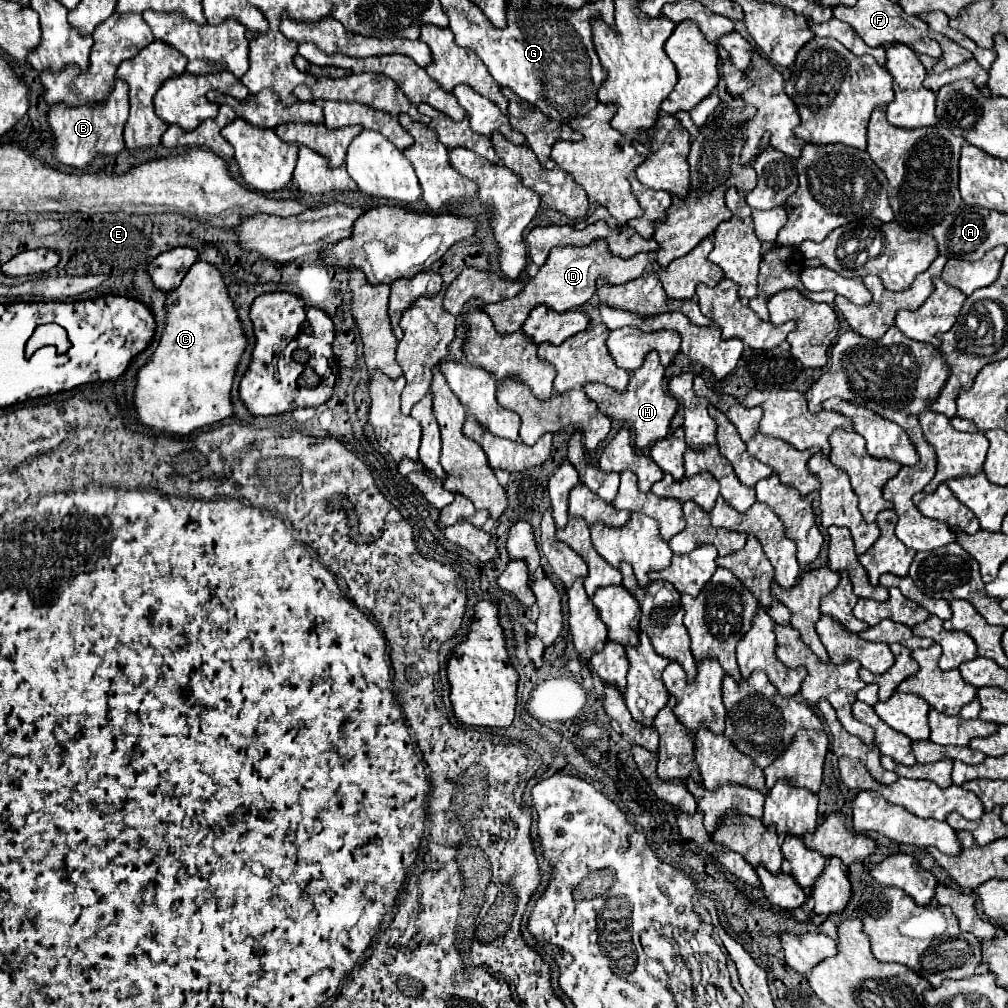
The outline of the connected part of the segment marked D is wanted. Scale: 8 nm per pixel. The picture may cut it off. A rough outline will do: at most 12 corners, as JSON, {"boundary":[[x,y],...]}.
{"boundary":[[606,242],[562,246],[522,292],[482,310],[514,334],[536,306],[574,310],[628,280]]}

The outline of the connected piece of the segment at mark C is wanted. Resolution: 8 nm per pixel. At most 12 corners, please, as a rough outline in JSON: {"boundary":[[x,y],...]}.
{"boundary":[[194,262],[136,374],[140,424],[188,436],[232,416],[246,338]]}

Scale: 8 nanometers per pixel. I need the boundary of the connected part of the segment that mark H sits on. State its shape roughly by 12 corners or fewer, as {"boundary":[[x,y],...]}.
{"boundary":[[650,352],[624,394],[582,390],[612,422],[630,426],[636,448],[670,434],[678,400]]}

